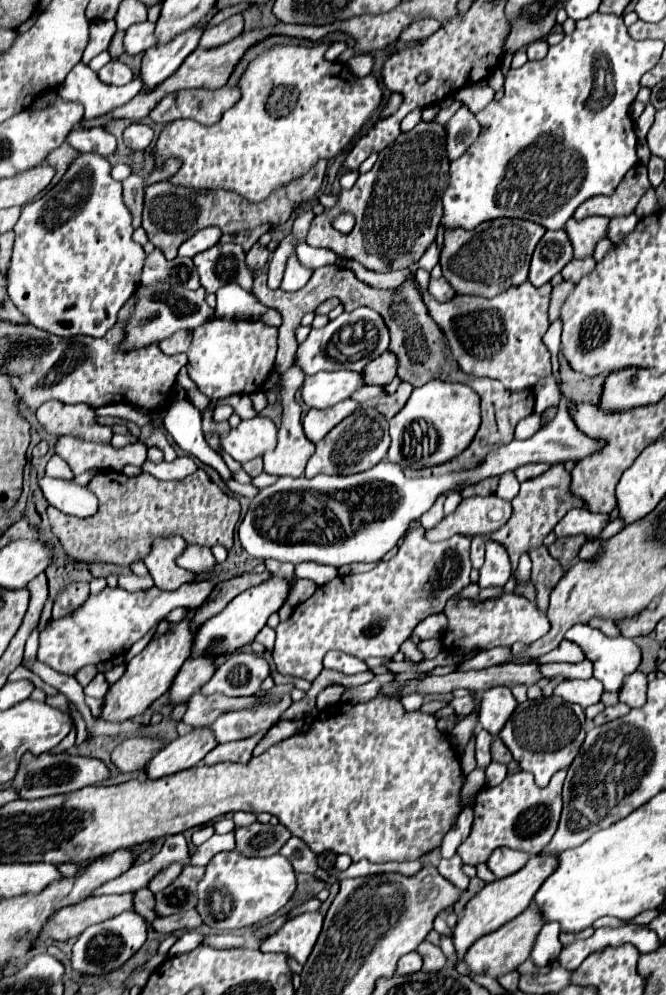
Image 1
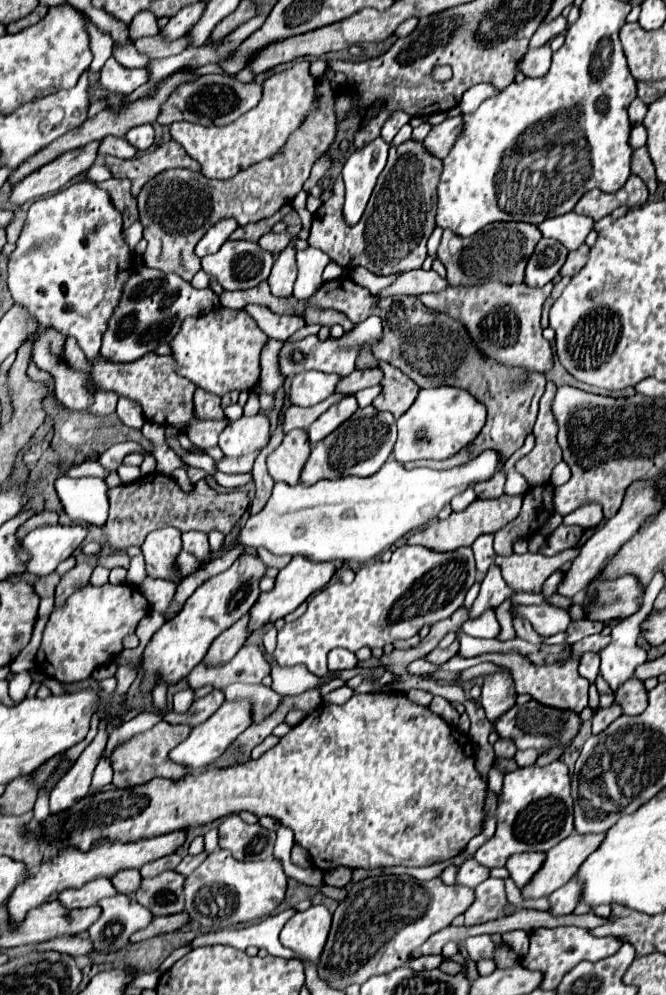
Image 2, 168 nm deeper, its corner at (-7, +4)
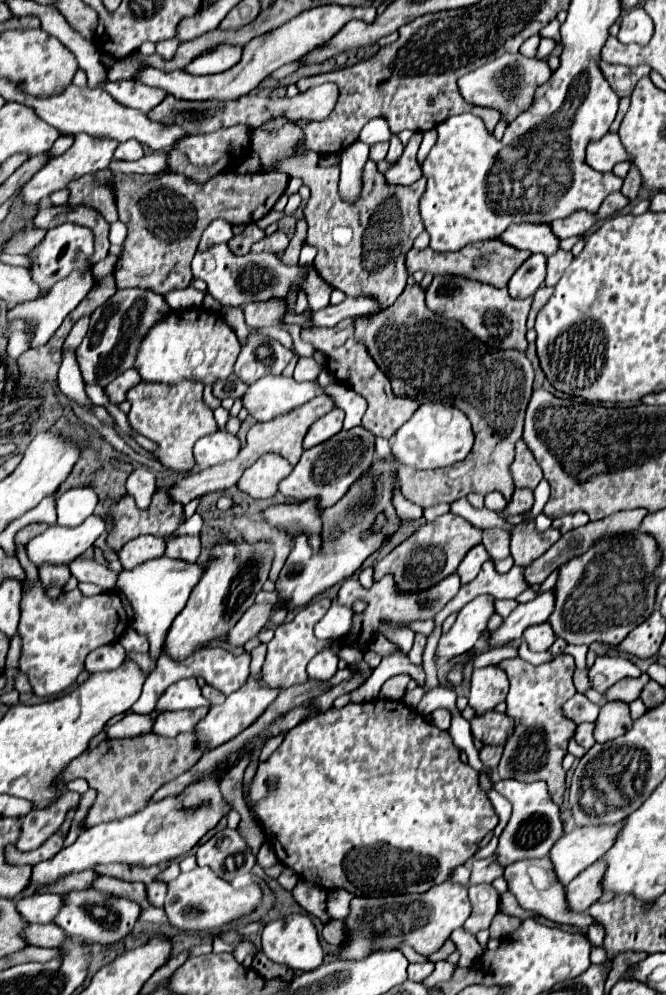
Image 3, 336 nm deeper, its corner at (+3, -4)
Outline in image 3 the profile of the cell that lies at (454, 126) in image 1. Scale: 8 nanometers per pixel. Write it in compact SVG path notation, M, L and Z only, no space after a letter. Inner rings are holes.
M413 134L409 144L403 150L403 156L399 158L399 162L395 166L391 166L385 172L385 180L387 184L399 184L399 186L409 186L415 180L419 180L419 164L417 164L417 150L419 150L419 134Z

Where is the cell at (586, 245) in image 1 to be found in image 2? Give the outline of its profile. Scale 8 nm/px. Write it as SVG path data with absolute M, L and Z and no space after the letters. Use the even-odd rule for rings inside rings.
M569 212L563 216L555 216L551 220L545 220L543 224L539 224L539 230L545 238L555 238L561 244L565 244L569 250L575 250L585 242L593 226L595 226L595 220L591 220L589 216L579 216L577 212Z

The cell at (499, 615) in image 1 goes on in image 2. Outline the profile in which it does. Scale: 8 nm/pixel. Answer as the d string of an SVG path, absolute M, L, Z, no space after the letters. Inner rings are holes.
M515 604L515 606L511 606L511 614L521 616L523 620L529 620L531 626L535 628L535 632L541 636L553 636L561 630L567 630L567 626L571 622L567 610L547 606L547 604L543 604L543 606Z

